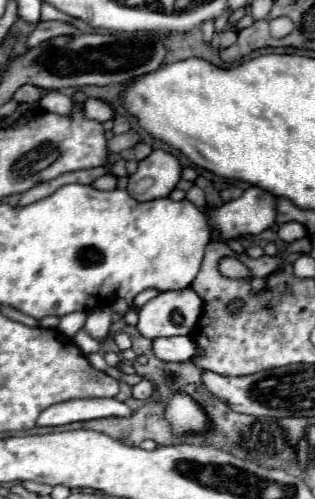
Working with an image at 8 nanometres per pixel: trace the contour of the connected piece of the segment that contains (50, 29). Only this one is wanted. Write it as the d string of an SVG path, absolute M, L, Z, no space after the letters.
M40 21L36 29L28 37L28 47L36 47L48 39L56 39L62 35L76 35L78 29L66 21Z

